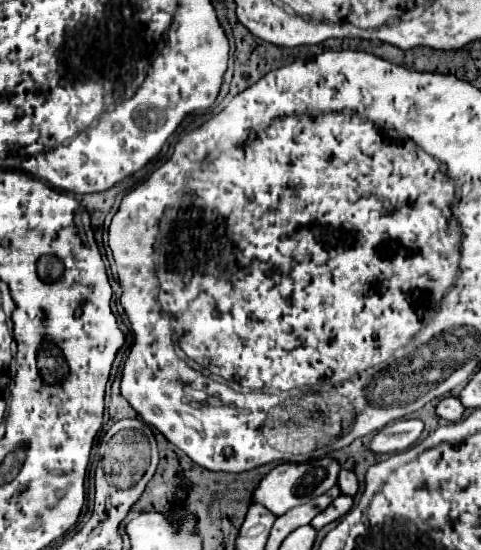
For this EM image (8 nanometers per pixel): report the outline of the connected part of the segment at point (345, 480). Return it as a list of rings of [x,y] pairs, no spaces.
[[[341,470],[341,474],[339,474],[339,486],[341,486],[343,494],[355,496],[357,490],[359,490],[359,480],[357,480],[357,476],[351,470]]]

